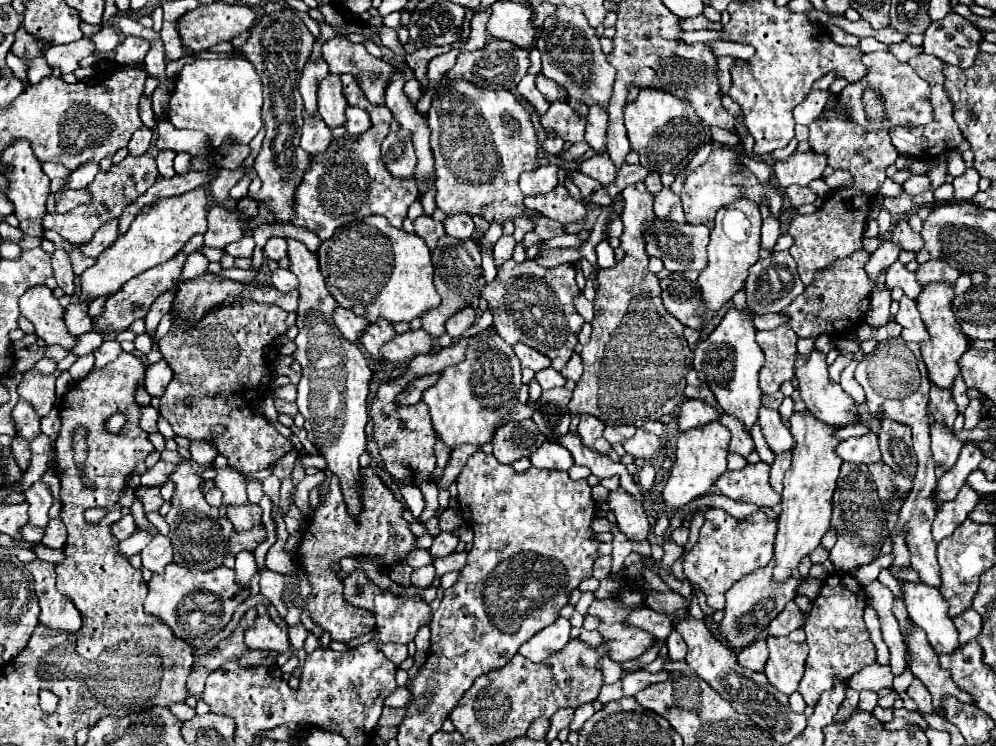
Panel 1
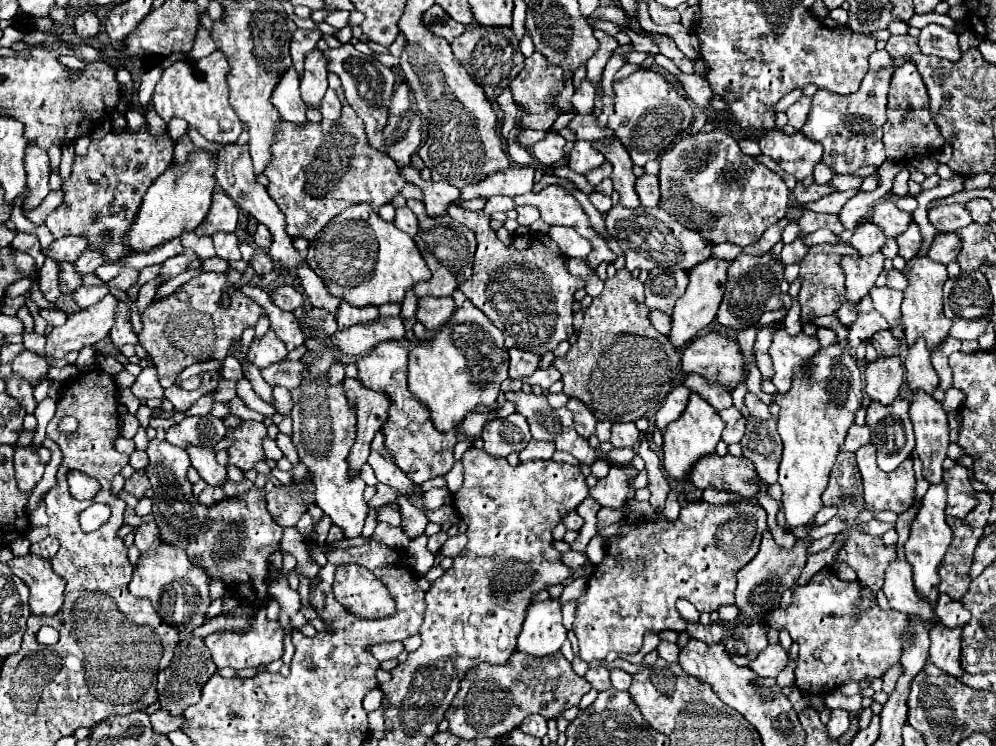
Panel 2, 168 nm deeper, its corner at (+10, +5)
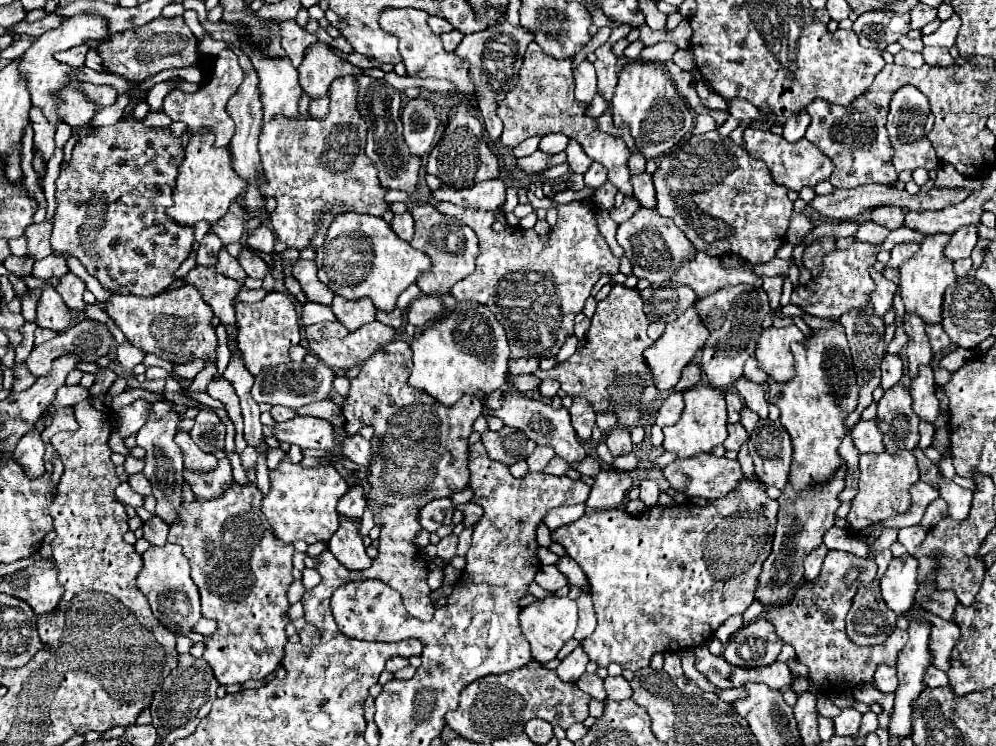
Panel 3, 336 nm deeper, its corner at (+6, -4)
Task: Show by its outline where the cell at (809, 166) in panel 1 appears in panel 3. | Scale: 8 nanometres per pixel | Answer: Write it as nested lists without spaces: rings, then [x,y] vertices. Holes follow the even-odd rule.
[[[746,129],[744,131],[744,145],[746,151],[754,157],[760,159],[768,165],[774,181],[778,185],[784,185],[788,189],[800,191],[802,187],[814,187],[816,183],[824,181],[830,177],[830,173],[834,171],[834,165],[830,163],[830,159],[818,151],[816,145],[812,145],[808,139],[800,139],[796,143],[788,143],[784,137],[778,137],[770,131],[756,131],[756,129]]]

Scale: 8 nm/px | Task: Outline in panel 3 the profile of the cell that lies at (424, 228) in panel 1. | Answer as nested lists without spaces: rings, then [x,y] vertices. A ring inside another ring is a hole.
[[[402,213],[402,215],[394,215],[390,227],[394,229],[394,233],[404,239],[404,241],[410,241],[412,235],[414,235],[414,219],[410,213]]]

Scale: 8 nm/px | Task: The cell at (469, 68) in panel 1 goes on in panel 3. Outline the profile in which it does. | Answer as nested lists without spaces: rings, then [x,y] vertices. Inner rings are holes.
[[[504,21],[494,27],[484,29],[480,33],[466,35],[454,51],[460,59],[466,59],[470,63],[470,79],[476,87],[476,99],[478,99],[478,107],[482,113],[482,123],[492,141],[498,141],[500,133],[502,133],[502,121],[496,113],[498,105],[506,97],[506,93],[516,85],[518,71],[520,71],[520,65],[524,59],[524,51],[532,39],[534,39],[534,35],[530,31],[526,31],[524,27],[514,27],[508,21]]]

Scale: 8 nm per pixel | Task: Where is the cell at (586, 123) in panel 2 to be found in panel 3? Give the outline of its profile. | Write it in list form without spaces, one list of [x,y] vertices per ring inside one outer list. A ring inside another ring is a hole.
[[[606,111],[606,113],[602,113],[600,117],[598,117],[598,127],[600,127],[600,131],[604,131],[604,133],[610,133],[610,135],[618,135],[618,129],[614,127],[614,123],[612,123],[612,115]]]

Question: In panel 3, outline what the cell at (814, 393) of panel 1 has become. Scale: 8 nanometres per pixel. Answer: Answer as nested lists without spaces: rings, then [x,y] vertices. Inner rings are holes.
[[[770,327],[764,329],[758,345],[756,345],[756,359],[760,363],[760,367],[764,367],[764,371],[778,383],[788,383],[794,377],[794,359],[792,359],[792,351],[790,351],[790,343],[798,341],[802,343],[806,337],[804,333],[796,327]]]

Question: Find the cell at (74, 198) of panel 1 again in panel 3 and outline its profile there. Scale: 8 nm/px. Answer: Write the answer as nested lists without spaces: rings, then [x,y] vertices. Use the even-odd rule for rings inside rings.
[[[52,221],[34,223],[26,227],[24,235],[28,237],[28,255],[32,255],[34,259],[44,259],[52,253],[50,231],[52,231]]]

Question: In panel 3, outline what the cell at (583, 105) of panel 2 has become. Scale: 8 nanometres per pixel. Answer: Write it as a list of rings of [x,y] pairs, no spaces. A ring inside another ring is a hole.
[[[582,61],[578,65],[578,69],[574,71],[574,81],[576,81],[576,99],[580,103],[590,105],[592,99],[596,97],[598,89],[596,89],[596,71],[594,65],[588,61]]]

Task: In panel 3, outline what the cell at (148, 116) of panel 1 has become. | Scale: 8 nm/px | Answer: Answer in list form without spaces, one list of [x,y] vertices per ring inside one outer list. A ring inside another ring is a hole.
[[[90,49],[88,51],[88,55],[86,55],[86,63],[84,63],[88,69],[94,69],[94,71],[98,71],[98,73],[106,73],[106,67],[104,67],[104,61],[102,61],[102,57],[94,51],[94,49]]]

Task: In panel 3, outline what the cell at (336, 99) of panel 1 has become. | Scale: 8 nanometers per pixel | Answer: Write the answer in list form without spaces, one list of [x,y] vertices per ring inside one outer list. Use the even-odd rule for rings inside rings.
[[[314,43],[306,51],[306,57],[304,57],[302,65],[298,67],[300,85],[308,93],[310,99],[318,99],[320,95],[326,95],[330,83],[336,77],[358,73],[358,67],[354,67],[352,63],[336,57],[328,49],[330,47],[326,43]]]

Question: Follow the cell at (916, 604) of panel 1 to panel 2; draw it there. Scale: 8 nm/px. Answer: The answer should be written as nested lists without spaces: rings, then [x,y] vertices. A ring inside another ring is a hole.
[[[894,560],[886,568],[882,592],[888,598],[892,610],[898,610],[902,614],[918,614],[924,620],[932,618],[932,608],[916,594],[912,582],[912,568],[906,560]]]

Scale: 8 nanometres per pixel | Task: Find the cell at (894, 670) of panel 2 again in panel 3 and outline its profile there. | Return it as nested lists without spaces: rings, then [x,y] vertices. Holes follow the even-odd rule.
[[[880,665],[874,673],[874,685],[884,693],[894,693],[896,691],[896,669],[888,665]]]

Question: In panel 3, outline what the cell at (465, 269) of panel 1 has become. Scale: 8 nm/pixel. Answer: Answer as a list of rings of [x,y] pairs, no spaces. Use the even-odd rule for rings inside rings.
[[[430,205],[412,207],[410,215],[414,217],[414,223],[416,223],[416,233],[414,233],[414,239],[410,241],[410,245],[414,249],[424,251],[432,259],[432,269],[428,273],[420,275],[416,285],[420,287],[420,291],[424,295],[442,299],[444,295],[450,293],[450,289],[454,287],[456,281],[466,279],[476,269],[476,255],[480,253],[476,233],[468,225],[460,223],[454,217],[442,215],[440,211],[436,211],[436,207],[430,207]]]

